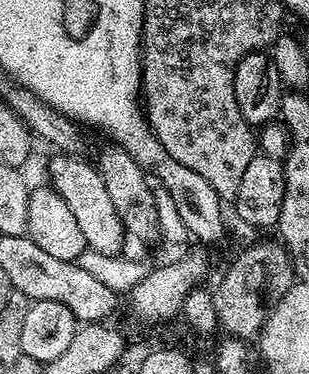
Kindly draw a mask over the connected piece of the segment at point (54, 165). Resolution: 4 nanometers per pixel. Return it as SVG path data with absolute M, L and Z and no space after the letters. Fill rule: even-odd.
M57 155L57 158L49 165L49 177L51 187L61 198L66 201L67 207L75 215L79 222L79 228L83 230L83 239L90 250L102 255L115 256L122 252L121 249L127 242L125 225L121 216L115 211L115 203L111 203L111 195L107 187L103 187L101 172L96 164L89 165L81 155Z

